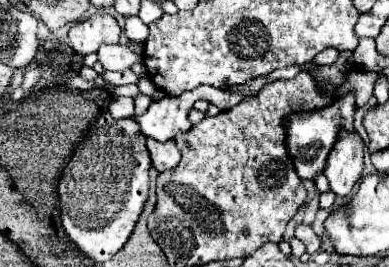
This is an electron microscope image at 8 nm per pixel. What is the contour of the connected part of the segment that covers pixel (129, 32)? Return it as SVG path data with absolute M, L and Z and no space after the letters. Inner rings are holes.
M128 16L124 30L126 30L126 36L134 42L144 42L144 38L148 36L148 26L138 16Z

